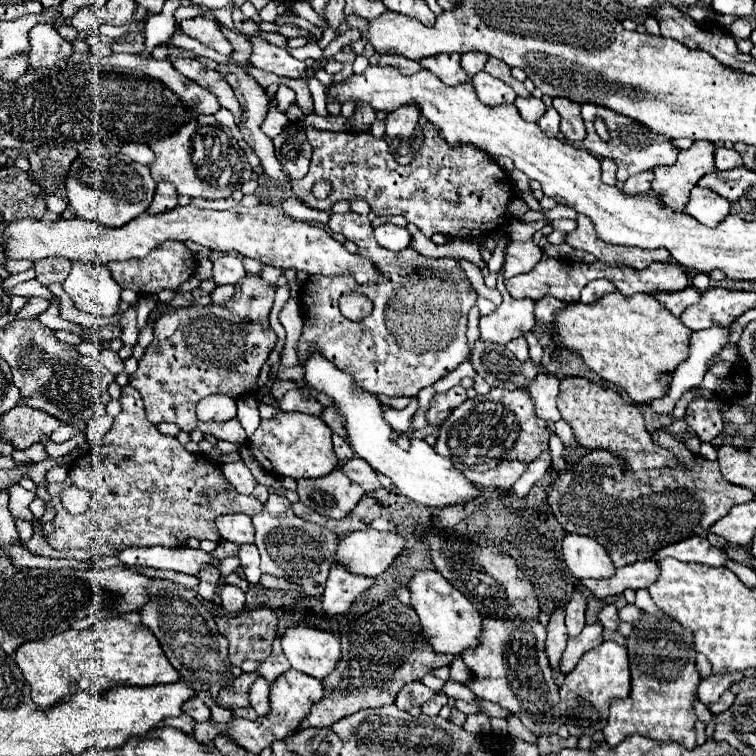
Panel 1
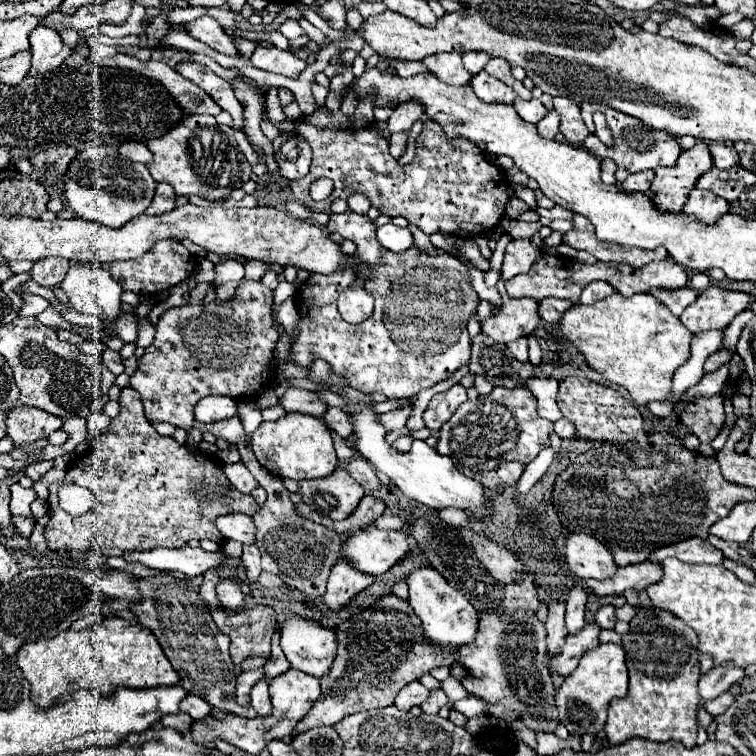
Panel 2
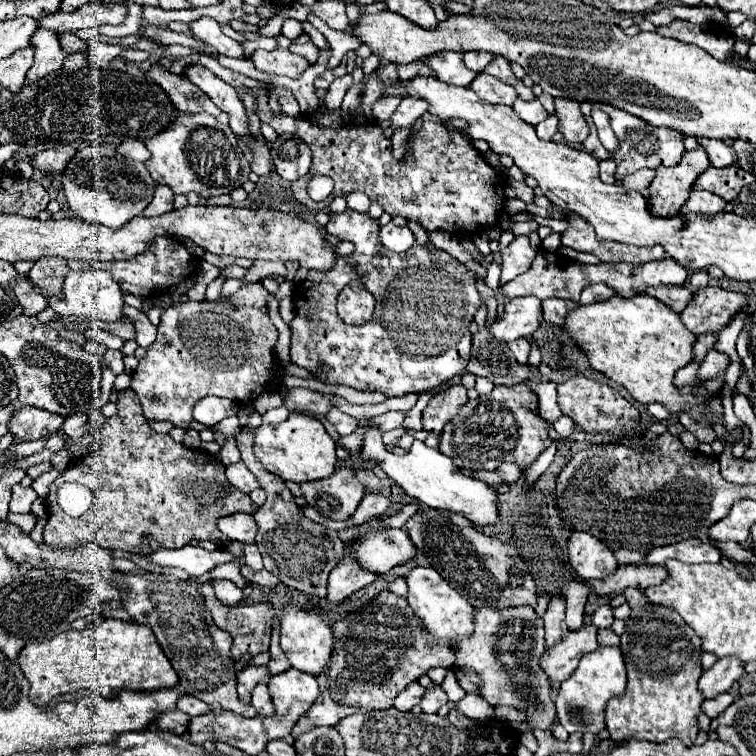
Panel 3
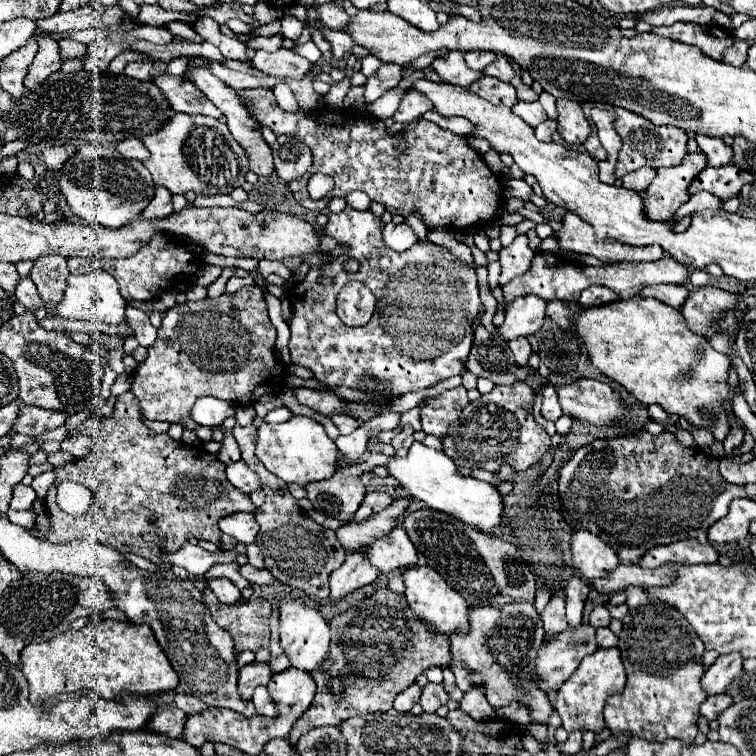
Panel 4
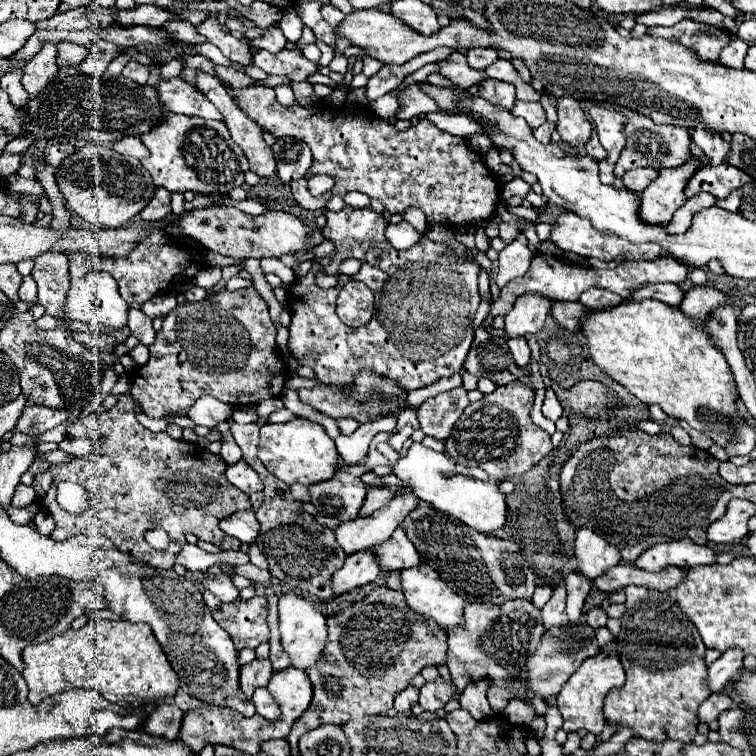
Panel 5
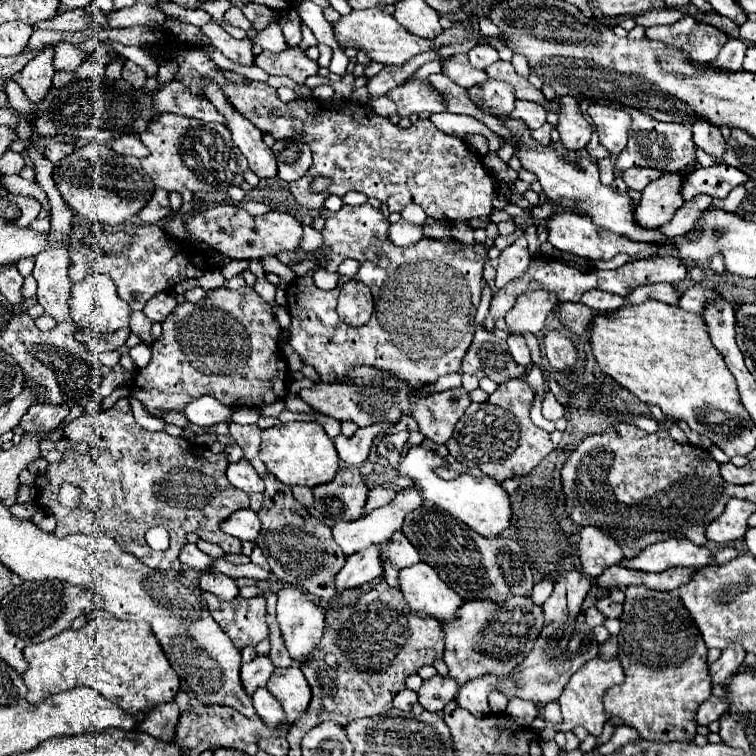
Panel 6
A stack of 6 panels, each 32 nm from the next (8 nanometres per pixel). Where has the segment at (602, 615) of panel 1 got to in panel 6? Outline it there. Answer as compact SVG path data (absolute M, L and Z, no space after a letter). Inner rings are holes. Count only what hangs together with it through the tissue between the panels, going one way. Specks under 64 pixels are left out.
M594 606L584 612L584 620L586 620L586 624L588 624L590 628L596 628L596 626L604 624L604 616L602 616Z

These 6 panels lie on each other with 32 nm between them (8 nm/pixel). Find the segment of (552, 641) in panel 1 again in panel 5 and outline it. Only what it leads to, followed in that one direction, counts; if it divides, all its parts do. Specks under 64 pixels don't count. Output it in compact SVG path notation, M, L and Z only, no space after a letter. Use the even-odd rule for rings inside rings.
M560 582L554 588L552 598L544 604L542 618L544 618L544 628L562 626L562 620L568 620L568 616L566 616L566 588L564 588L564 582Z

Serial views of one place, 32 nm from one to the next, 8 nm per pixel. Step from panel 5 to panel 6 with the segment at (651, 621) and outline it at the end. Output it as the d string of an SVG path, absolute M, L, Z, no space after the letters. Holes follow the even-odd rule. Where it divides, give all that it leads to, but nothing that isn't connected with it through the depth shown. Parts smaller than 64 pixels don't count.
M628 586L624 612L620 616L620 652L618 660L624 668L624 682L612 686L604 694L604 708L610 716L618 716L624 724L638 730L640 738L652 742L684 742L696 736L696 710L698 706L710 698L712 680L706 664L706 644L702 640L700 630L696 628L692 616L680 602L680 598L672 592L650 590L648 586Z

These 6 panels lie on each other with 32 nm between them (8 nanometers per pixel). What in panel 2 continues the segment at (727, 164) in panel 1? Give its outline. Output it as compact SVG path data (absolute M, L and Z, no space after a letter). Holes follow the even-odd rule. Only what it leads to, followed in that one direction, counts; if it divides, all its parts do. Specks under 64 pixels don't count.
M708 140L708 150L712 154L712 164L720 170L724 168L732 168L738 164L738 154L734 152L734 148L730 146L724 146L722 142L714 142L714 140Z

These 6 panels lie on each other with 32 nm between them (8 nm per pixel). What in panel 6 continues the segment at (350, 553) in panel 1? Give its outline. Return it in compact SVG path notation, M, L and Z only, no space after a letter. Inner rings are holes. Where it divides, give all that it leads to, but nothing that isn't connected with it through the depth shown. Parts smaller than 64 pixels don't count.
M398 530L392 536L392 542L388 546L388 554L390 554L390 562L396 568L406 568L412 566L416 562L420 562L420 556L416 552L416 548L412 548L412 544L406 540L406 536Z

